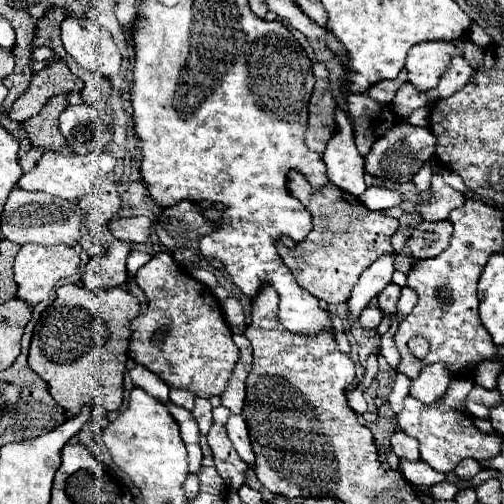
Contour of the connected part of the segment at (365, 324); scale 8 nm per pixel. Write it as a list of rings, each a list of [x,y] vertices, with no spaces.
[[[364,308],[360,314],[360,326],[366,330],[376,330],[382,320],[382,310],[380,308]]]

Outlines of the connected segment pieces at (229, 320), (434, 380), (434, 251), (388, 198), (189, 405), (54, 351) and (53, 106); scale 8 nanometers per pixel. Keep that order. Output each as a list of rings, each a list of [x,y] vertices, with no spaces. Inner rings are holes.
[[[236,294],[228,296],[222,302],[222,312],[224,312],[226,324],[232,328],[232,334],[244,334],[246,316],[244,316],[244,310],[242,310],[242,302],[240,302],[240,298]]]
[[[430,364],[430,366],[422,368],[422,372],[416,380],[412,380],[410,396],[414,396],[416,400],[420,400],[424,404],[432,404],[446,394],[450,380],[452,380],[452,376],[444,368],[444,364]]]
[[[422,220],[414,228],[408,246],[414,258],[434,258],[448,248],[450,236],[452,236],[450,220],[440,220],[440,222]]]
[[[370,186],[358,200],[370,210],[386,210],[386,208],[402,204],[404,194],[398,190],[384,188],[384,186]]]
[[[172,388],[172,390],[170,390],[170,400],[172,400],[174,404],[186,408],[186,410],[192,410],[192,408],[194,408],[194,400],[196,400],[196,398],[198,398],[198,396],[194,396],[194,392],[186,392],[184,388]]]
[[[74,284],[60,286],[56,290],[54,304],[42,314],[40,322],[34,328],[32,346],[28,364],[34,372],[38,372],[48,388],[52,398],[68,412],[78,414],[82,406],[100,406],[108,412],[114,412],[122,406],[122,378],[124,378],[124,366],[128,360],[128,348],[130,348],[130,322],[140,314],[140,302],[136,296],[132,296],[128,290],[112,288],[112,290],[86,290],[78,288]]]
[[[58,94],[46,102],[42,112],[38,112],[34,118],[24,122],[24,128],[28,132],[28,138],[34,146],[40,146],[42,150],[60,150],[64,140],[62,132],[58,132],[58,118],[68,106],[68,94]]]

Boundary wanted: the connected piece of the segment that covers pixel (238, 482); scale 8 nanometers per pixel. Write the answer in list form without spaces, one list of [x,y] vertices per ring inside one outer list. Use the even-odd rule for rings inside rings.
[[[216,406],[212,412],[214,412],[214,424],[208,432],[208,444],[214,454],[216,470],[230,488],[238,490],[244,484],[248,466],[236,454],[236,450],[230,444],[230,438],[226,434],[226,420],[230,416],[230,410],[226,406]]]

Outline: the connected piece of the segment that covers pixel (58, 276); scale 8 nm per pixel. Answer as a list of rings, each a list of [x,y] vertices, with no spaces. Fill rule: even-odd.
[[[24,244],[14,260],[14,280],[18,284],[18,298],[28,302],[30,306],[46,300],[62,278],[68,278],[78,272],[78,266],[80,266],[80,256],[72,248],[66,248],[62,244],[52,248],[38,244]]]

